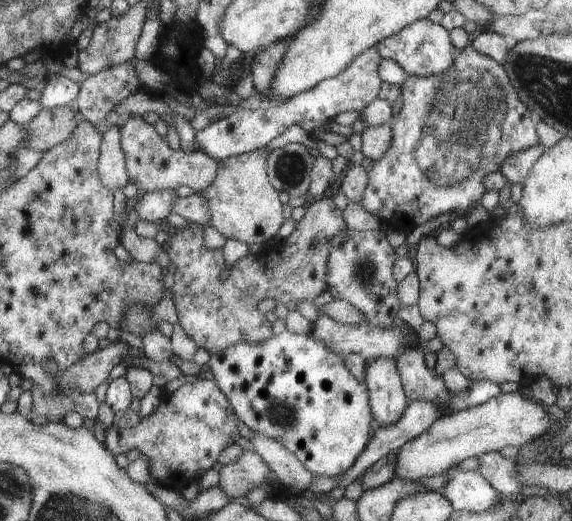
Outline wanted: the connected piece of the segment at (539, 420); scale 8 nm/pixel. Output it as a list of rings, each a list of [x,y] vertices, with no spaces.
[[[517,392],[502,393],[472,408],[459,410],[436,419],[419,437],[396,450],[395,478],[413,480],[443,475],[468,457],[501,451],[504,447],[522,447],[543,436],[551,427],[551,417],[541,402],[530,400]]]

